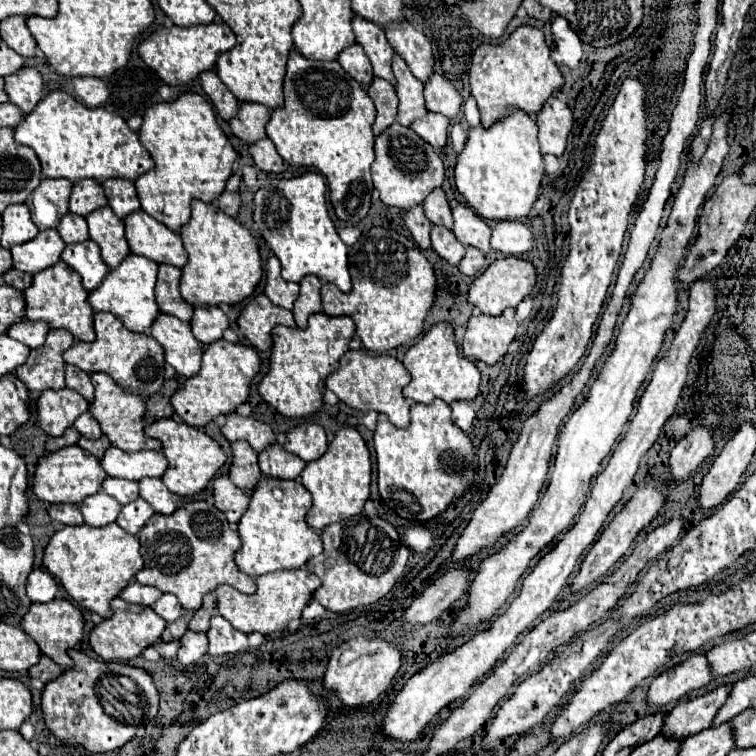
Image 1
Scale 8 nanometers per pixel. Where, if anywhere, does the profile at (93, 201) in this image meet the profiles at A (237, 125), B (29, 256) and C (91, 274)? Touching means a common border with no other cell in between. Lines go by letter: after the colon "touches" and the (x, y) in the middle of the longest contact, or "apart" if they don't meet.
A: apart
B: apart
C: apart

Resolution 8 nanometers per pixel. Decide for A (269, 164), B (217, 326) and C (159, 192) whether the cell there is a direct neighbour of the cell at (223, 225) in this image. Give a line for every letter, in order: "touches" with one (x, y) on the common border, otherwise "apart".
A: apart
B: touches (207, 305)
C: touches (190, 209)

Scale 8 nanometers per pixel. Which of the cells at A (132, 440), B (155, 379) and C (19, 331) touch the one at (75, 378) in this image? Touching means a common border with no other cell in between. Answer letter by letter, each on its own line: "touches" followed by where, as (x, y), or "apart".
A: touches (93, 389)
B: touches (79, 368)
C: apart

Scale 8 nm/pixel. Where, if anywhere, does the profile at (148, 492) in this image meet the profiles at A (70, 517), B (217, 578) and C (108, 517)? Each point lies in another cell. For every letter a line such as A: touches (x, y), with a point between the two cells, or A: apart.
A: apart
B: touches (165, 514)
C: apart

